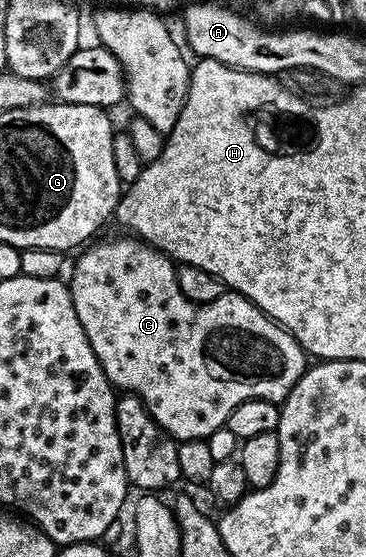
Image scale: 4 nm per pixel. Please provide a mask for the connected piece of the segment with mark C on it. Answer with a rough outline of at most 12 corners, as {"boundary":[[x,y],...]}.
{"boundary":[[141,239],[69,278],[112,388],[176,441],[309,363],[244,295],[189,301]]}

